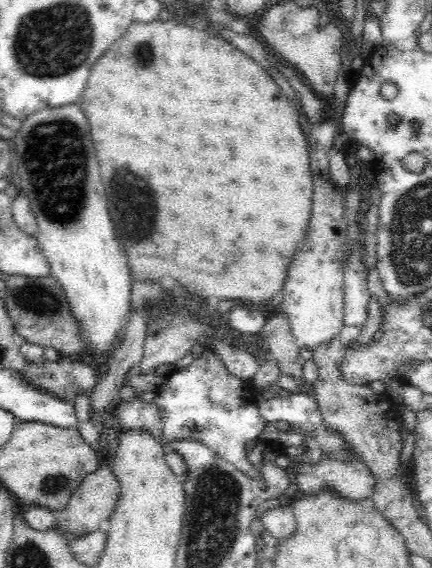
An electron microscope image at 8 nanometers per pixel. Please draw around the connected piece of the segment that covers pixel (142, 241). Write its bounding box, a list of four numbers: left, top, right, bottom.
[83,22,313,306]

